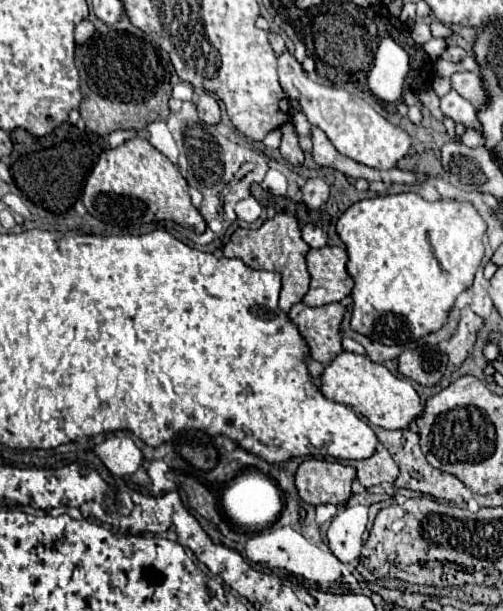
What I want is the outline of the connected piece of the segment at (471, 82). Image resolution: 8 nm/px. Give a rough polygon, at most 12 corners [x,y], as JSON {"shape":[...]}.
{"shape":[[455,73],[453,89],[483,109],[487,95],[477,73]]}

